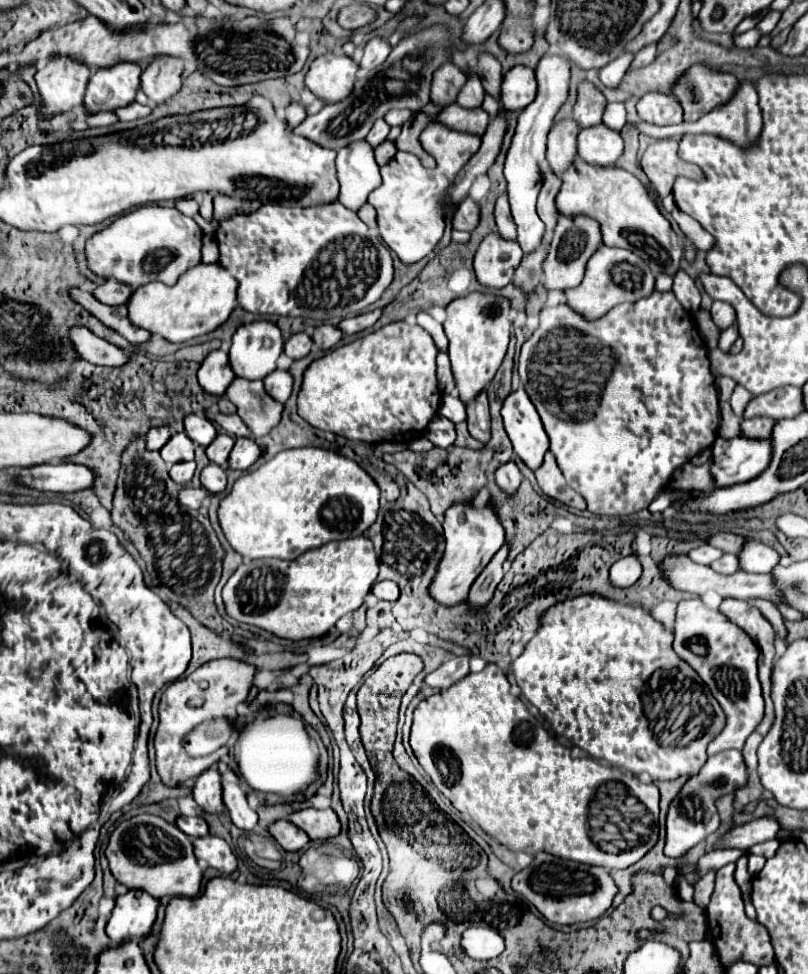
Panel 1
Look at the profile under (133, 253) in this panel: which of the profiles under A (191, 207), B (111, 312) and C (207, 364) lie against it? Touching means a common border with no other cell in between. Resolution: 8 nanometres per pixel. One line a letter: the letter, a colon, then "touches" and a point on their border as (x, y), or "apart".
A: touches (181, 212)
B: apart
C: apart

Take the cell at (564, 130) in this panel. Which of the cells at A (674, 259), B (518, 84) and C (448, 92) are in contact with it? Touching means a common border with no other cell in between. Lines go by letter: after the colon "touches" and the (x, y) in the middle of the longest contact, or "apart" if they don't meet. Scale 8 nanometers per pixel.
A: touches (569, 167)
B: apart
C: apart

